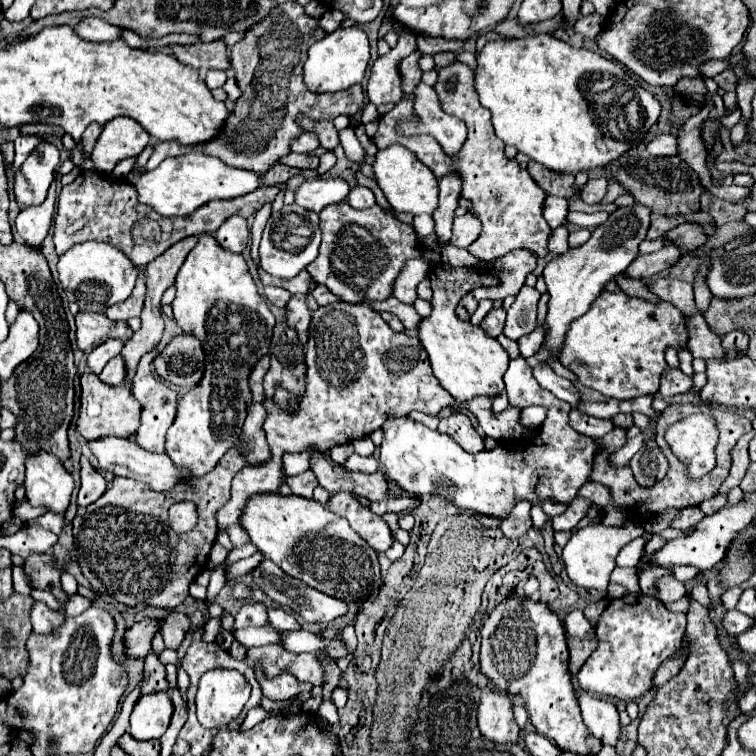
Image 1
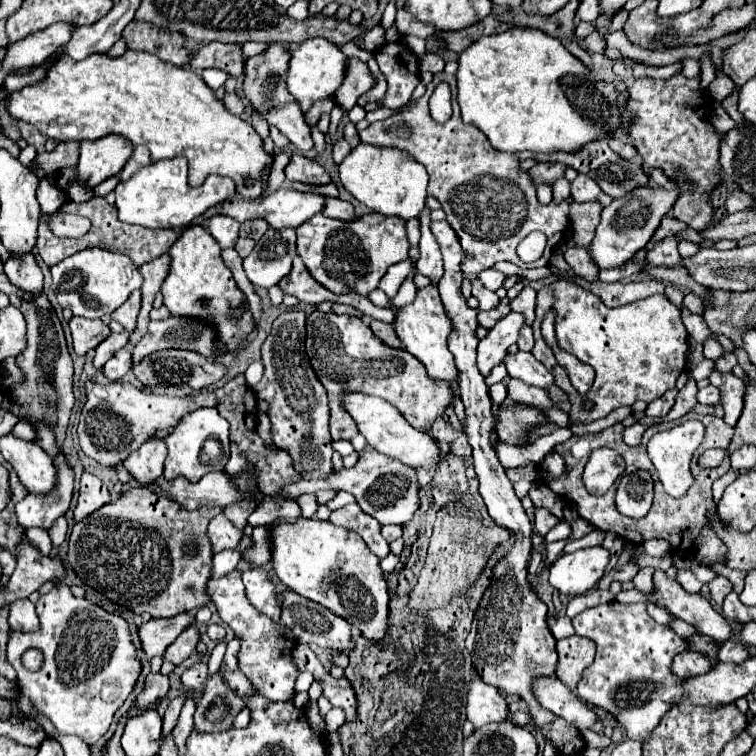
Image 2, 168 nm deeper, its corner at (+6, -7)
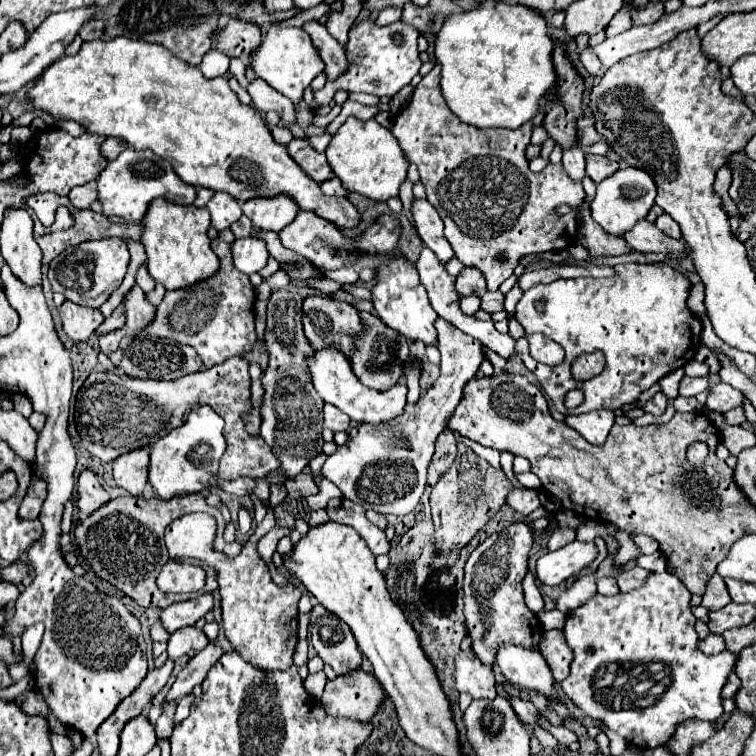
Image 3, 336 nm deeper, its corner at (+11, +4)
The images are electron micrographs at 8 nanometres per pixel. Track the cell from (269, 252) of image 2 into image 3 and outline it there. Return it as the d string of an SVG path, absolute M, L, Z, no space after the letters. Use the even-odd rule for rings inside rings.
M251 236L235 240L231 246L231 252L233 252L235 268L245 274L259 272L269 260L267 244L259 238L251 238Z

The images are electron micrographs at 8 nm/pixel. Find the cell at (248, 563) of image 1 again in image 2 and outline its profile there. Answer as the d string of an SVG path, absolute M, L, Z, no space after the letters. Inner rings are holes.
M260 525L252 529L254 545L252 549L244 551L242 557L248 559L256 567L264 567L272 559L272 543L270 543L270 525Z

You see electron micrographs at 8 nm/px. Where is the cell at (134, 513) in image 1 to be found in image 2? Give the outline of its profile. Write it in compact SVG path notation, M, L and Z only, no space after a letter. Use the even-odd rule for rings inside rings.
M132 487L122 493L116 501L100 507L80 523L72 527L68 537L68 565L76 571L78 577L86 579L90 587L104 593L110 601L134 611L134 613L148 613L150 617L174 617L184 611L200 609L210 603L206 593L210 569L212 569L212 543L206 535L206 527L212 517L222 513L222 507L202 507L196 511L187 511L148 487ZM194 541L198 545L196 557L188 559L182 553L182 547Z

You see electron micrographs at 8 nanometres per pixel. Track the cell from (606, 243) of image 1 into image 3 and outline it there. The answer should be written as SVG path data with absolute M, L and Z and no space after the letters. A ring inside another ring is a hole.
M621 168L621 170L617 170L617 174L609 176L607 180L603 180L597 186L597 194L591 202L591 216L607 234L623 236L639 220L643 220L647 216L647 212L655 204L655 198L657 198L657 186L655 186L655 180L647 172L643 172L639 168L635 168L635 170Z

